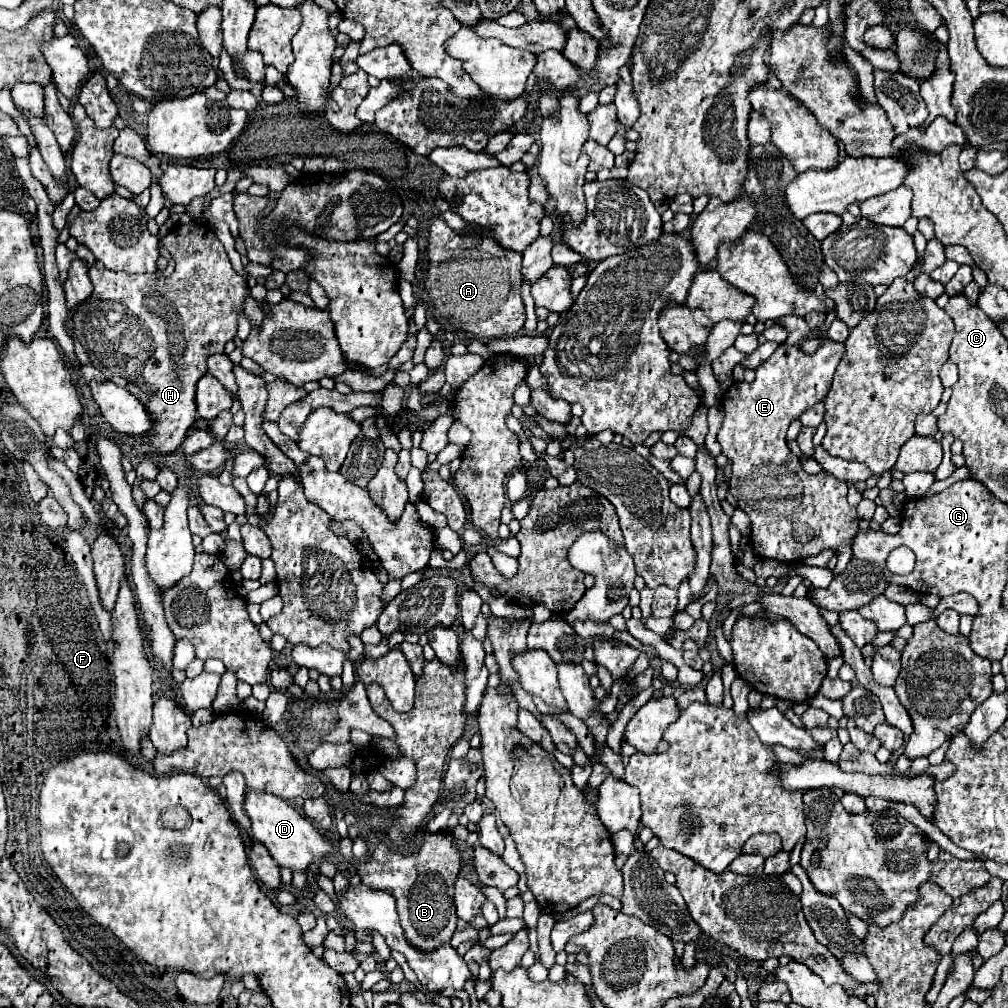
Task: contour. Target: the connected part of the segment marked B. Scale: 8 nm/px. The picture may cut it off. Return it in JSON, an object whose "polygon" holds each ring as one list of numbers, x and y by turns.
{"polygon":[[449,832,425,834,419,852,397,854,387,844,379,844,367,858,357,866,357,874,371,890,383,890,397,898,397,912,407,942,419,952,433,952,439,944,447,944,457,930,457,916,453,904,453,884,461,866,461,858,453,846]]}

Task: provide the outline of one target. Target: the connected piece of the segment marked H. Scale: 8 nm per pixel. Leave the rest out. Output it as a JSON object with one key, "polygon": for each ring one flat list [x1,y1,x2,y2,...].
{"polygon":[[195,222,175,226,165,238,165,248,175,258,175,272,169,278,161,278,157,274,127,274,127,272,111,272,103,268,103,264,95,262,89,272,93,282,93,294,87,302,83,302,73,312,75,336,83,344,89,354,91,364,101,370,101,374,115,382,117,386,129,390,149,412,153,426,147,432,147,438,153,446,151,458,145,458,137,464,137,480,131,486,135,504,143,510,147,496,141,490,143,480,155,480,159,474,157,456,167,456,179,448,187,430,197,420,195,406,195,384,201,376,207,374,207,358,213,354,223,354,225,344,237,334,237,318,243,312,245,298,249,296,247,280,237,274,227,258,227,252,213,228,199,226]]}

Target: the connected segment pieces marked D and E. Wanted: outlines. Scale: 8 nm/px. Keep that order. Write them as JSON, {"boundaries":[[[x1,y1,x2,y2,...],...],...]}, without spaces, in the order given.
{"boundaries":[[[247,790,245,792,245,812,251,820,253,838,267,846,269,854,275,858,279,866,291,868,291,870,307,870,311,864,317,864,323,858,331,856,333,844,311,824,309,818,299,814,295,808,291,808,283,798]],[[829,338,821,340,821,348,815,354,801,352,799,344,787,346,781,344,773,356,757,368,757,378,753,384,747,382,735,382,721,400,723,406,723,424,717,434,717,442,723,448,723,454,731,462,731,494,737,500,739,508,749,516,751,520,751,542,753,550,763,560,777,560,783,564,799,562,807,556,817,556,823,550,833,550,837,554,837,566,833,570,833,576,841,574,851,560,851,540,857,534,859,528,859,516,855,506,849,506,847,502,847,482,839,480,827,472,819,474,807,474,801,468,799,456,795,456,787,448,787,428,791,420,799,418,801,412,811,408,813,404,821,402,827,396,827,390,831,388,831,380,835,374,835,368,845,352,845,346,841,342,833,342]]]}

